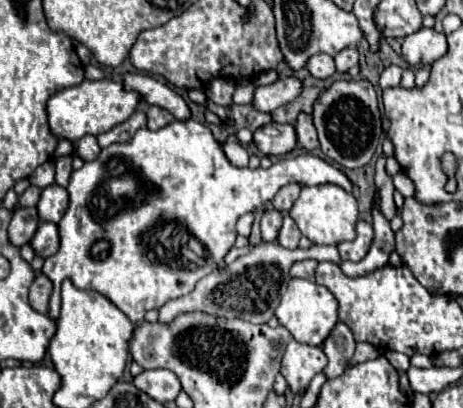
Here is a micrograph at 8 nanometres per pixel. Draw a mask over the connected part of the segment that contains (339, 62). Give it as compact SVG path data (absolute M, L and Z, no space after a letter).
M343 49L335 55L335 65L337 65L337 73L347 73L351 67L355 67L359 63L359 53L357 49Z

